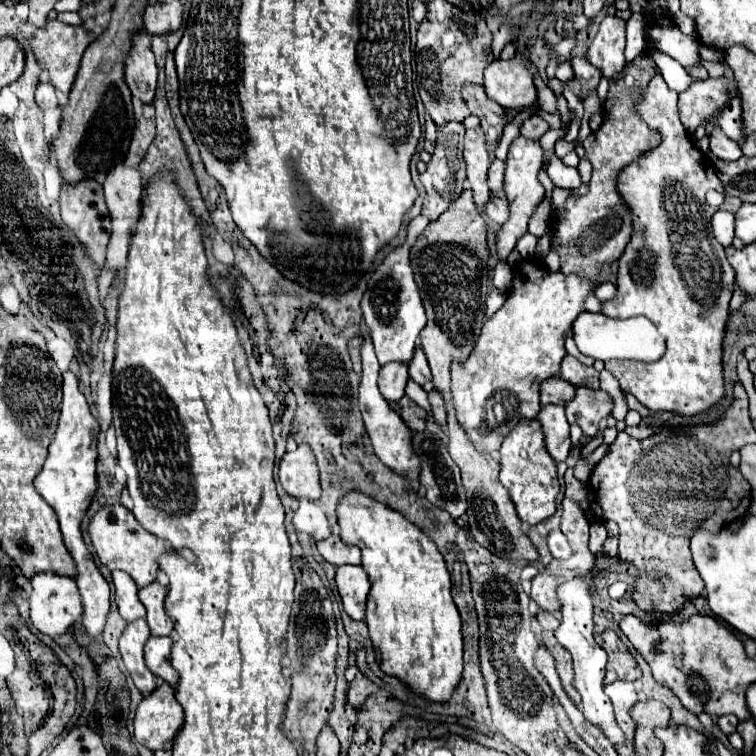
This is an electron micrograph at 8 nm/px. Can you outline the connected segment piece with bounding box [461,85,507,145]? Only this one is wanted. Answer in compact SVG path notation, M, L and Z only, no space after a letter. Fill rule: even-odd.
M467 85L467 87L463 87L461 95L463 95L463 101L467 103L469 111L481 119L481 127L485 131L487 143L489 145L497 143L503 133L503 127L507 123L505 109L499 107L495 101L491 101L485 95L481 85Z

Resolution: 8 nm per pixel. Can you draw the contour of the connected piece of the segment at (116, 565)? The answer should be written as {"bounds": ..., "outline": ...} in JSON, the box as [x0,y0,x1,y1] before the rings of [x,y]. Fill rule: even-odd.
{"bounds":[89,505,173,587],"outline":[[[123,505],[103,507],[89,523],[89,535],[91,543],[99,555],[99,561],[109,569],[121,569],[133,577],[137,587],[145,587],[157,579],[159,571],[159,557],[165,555],[165,551],[173,551],[173,547],[167,541],[157,539],[149,531],[143,531],[141,523],[135,521],[133,513],[125,509]]]}

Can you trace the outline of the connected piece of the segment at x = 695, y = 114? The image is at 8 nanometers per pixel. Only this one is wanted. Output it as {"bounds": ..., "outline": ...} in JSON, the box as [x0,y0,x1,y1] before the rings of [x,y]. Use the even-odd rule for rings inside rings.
{"bounds":[679,77,737,133],"outline":[[[729,77],[693,81],[679,93],[679,117],[683,127],[693,133],[703,121],[715,117],[733,95],[737,95],[737,85]]]}

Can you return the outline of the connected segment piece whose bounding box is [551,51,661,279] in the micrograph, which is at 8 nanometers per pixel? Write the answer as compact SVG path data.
M643 51L633 63L623 69L623 75L619 75L615 83L609 83L609 93L603 109L603 125L583 141L585 157L593 165L589 191L581 197L569 197L565 201L561 215L553 223L555 231L551 231L551 249L557 251L563 273L575 273L583 279L595 279L605 263L613 265L621 257L625 245L631 239L631 215L617 193L617 175L625 165L637 161L643 151L657 147L661 141L659 133L651 131L635 115L633 109L635 101L641 99L647 91L647 83L651 81L651 77L655 77L655 63L649 51Z

